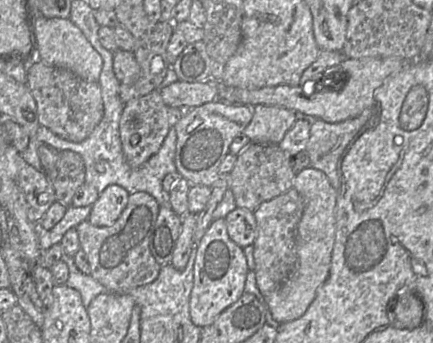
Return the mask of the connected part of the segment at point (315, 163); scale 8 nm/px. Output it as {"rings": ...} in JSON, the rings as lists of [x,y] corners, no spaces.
{"rings":[[[366,108],[356,117],[339,123],[316,120],[310,125],[310,135],[305,149],[310,167],[325,173],[335,190],[339,188],[338,159],[370,119],[371,108]]]}

